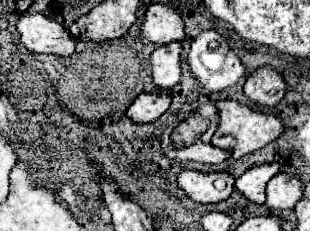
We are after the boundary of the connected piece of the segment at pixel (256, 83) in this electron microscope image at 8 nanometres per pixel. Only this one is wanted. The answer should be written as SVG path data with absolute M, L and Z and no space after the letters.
M260 67L246 77L244 93L262 107L274 107L284 97L288 85L272 67Z

